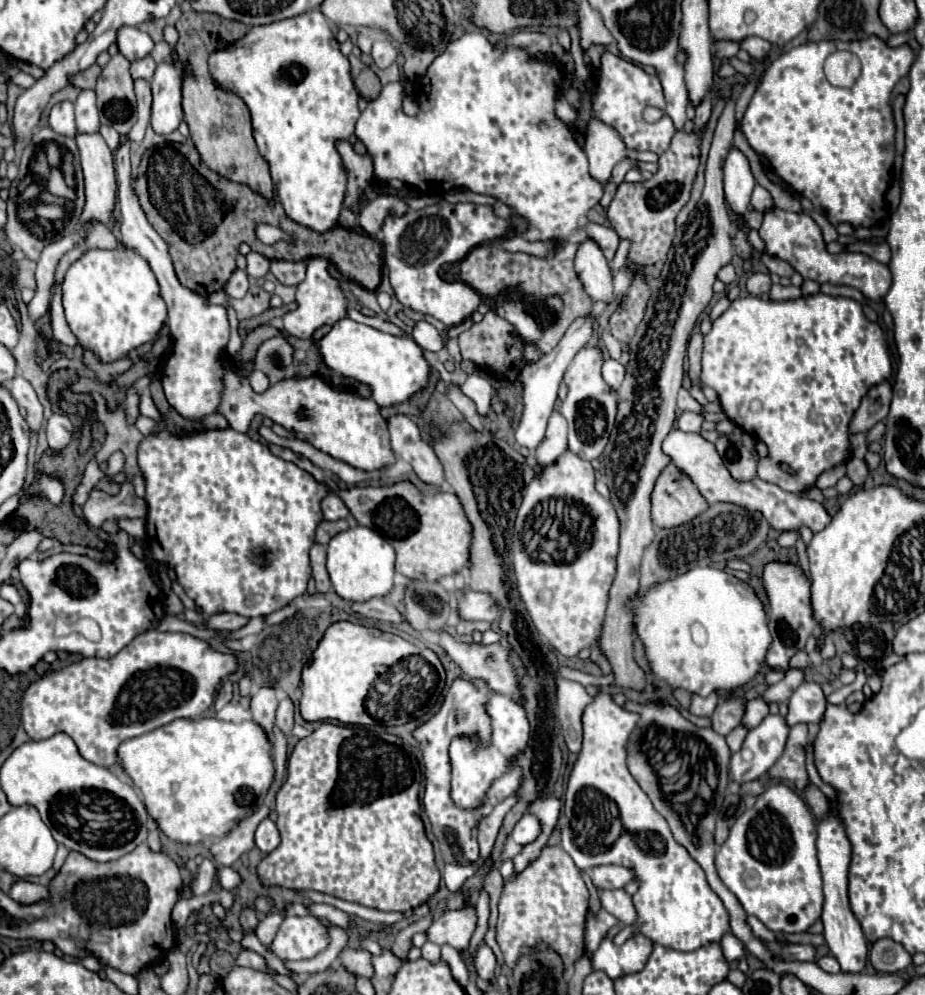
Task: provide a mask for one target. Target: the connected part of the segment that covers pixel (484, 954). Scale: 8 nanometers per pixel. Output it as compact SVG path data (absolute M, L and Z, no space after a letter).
M481 945L477 955L475 955L475 967L477 967L477 975L481 979L493 979L495 973L495 955L487 945Z

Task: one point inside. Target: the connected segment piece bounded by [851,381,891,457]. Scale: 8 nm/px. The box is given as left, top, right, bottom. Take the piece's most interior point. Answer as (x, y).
(875, 405)

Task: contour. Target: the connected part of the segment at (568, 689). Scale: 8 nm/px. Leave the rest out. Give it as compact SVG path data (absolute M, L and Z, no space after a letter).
M567 679L557 681L555 716L561 725L569 751L575 754L579 754L582 747L581 713L583 713L585 705L589 705L589 701L591 701L591 697L587 695L583 685L579 685L575 681L567 681Z

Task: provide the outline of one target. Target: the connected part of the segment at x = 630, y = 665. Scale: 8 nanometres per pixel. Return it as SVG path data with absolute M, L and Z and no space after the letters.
M733 85L731 97L725 103L725 109L717 121L711 151L705 167L705 187L697 203L697 209L689 215L689 221L677 229L673 239L673 249L667 255L661 277L653 281L651 299L647 303L647 313L637 333L631 341L631 361L627 363L627 375L619 387L621 405L617 411L615 433L611 435L605 453L605 477L607 487L611 489L611 503L617 509L621 521L621 551L617 555L617 577L609 591L609 605L601 633L601 649L607 655L611 669L615 673L615 683L621 687L645 689L645 673L637 667L633 659L633 635L631 635L631 615L623 611L623 603L639 591L639 563L647 543L655 537L655 527L651 521L651 491L663 467L671 463L663 455L661 443L675 429L675 411L677 411L677 391L683 381L683 363L687 355L689 337L697 325L699 315L705 311L713 299L713 283L717 271L731 263L733 245L731 245L731 221L723 197L723 163L733 147L735 133L735 103L743 87Z

